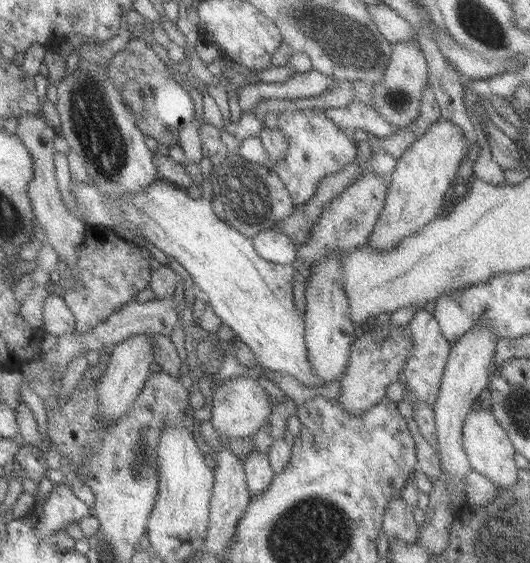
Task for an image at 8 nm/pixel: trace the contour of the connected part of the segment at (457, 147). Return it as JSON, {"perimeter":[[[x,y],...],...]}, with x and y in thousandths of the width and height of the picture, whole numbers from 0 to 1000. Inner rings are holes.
{"perimeter":[[[830,210],[760,272],[749,284],[740,314],[734,316],[723,371],[691,430],[691,435],[711,446],[726,446],[753,435],[758,425],[785,416],[828,384],[826,371],[834,364],[838,345],[864,313],[866,297],[879,279],[879,247],[870,227]]]}

